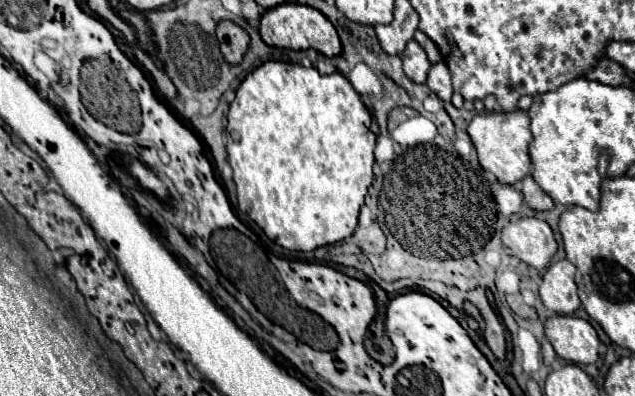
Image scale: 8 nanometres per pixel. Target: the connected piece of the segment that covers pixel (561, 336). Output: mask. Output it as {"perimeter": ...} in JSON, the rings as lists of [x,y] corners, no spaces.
{"perimeter":[[[553,315],[545,321],[545,335],[561,359],[581,365],[597,361],[599,337],[589,321],[571,315]]]}

